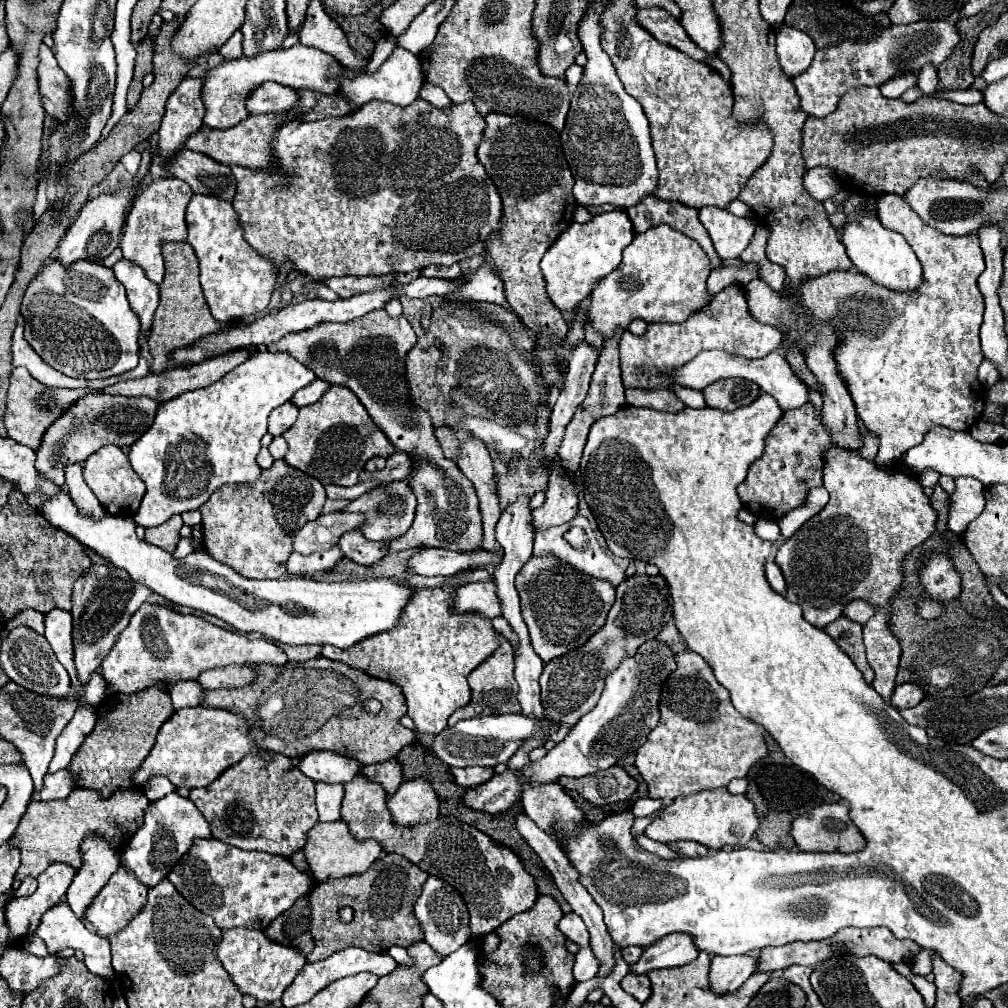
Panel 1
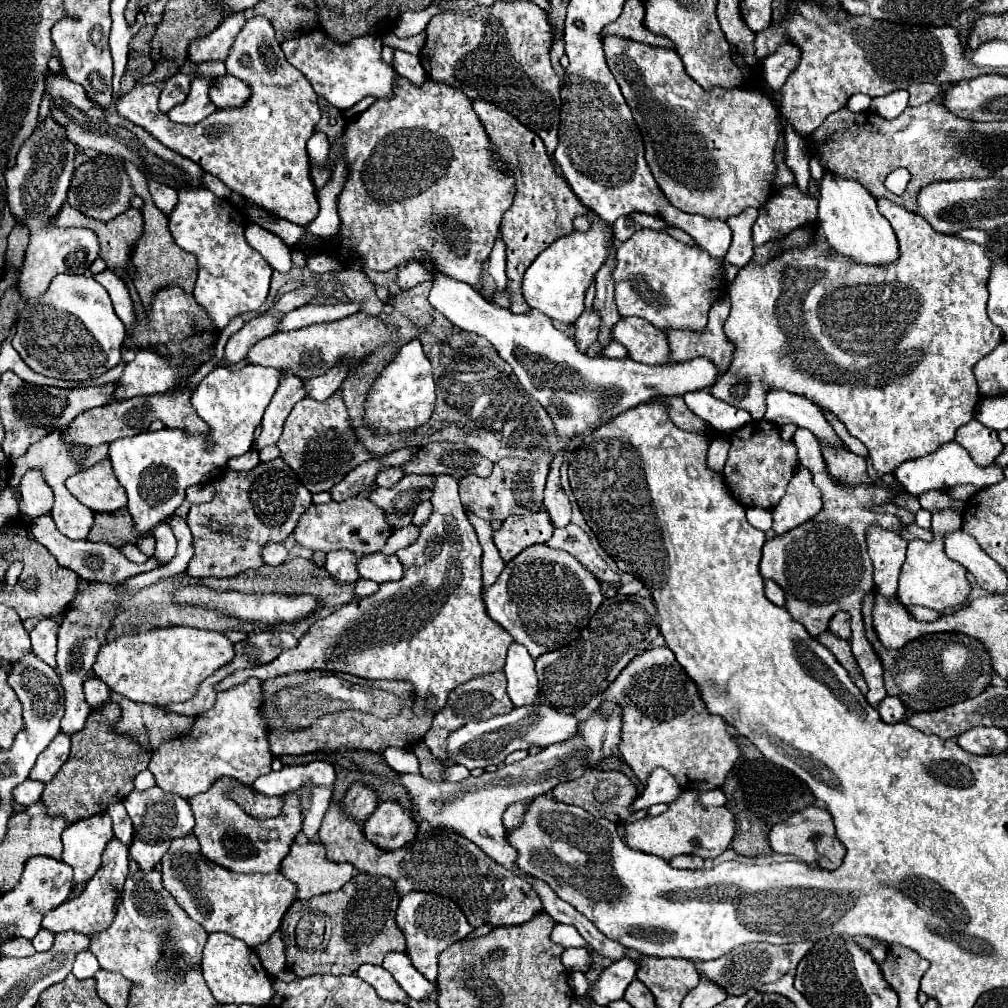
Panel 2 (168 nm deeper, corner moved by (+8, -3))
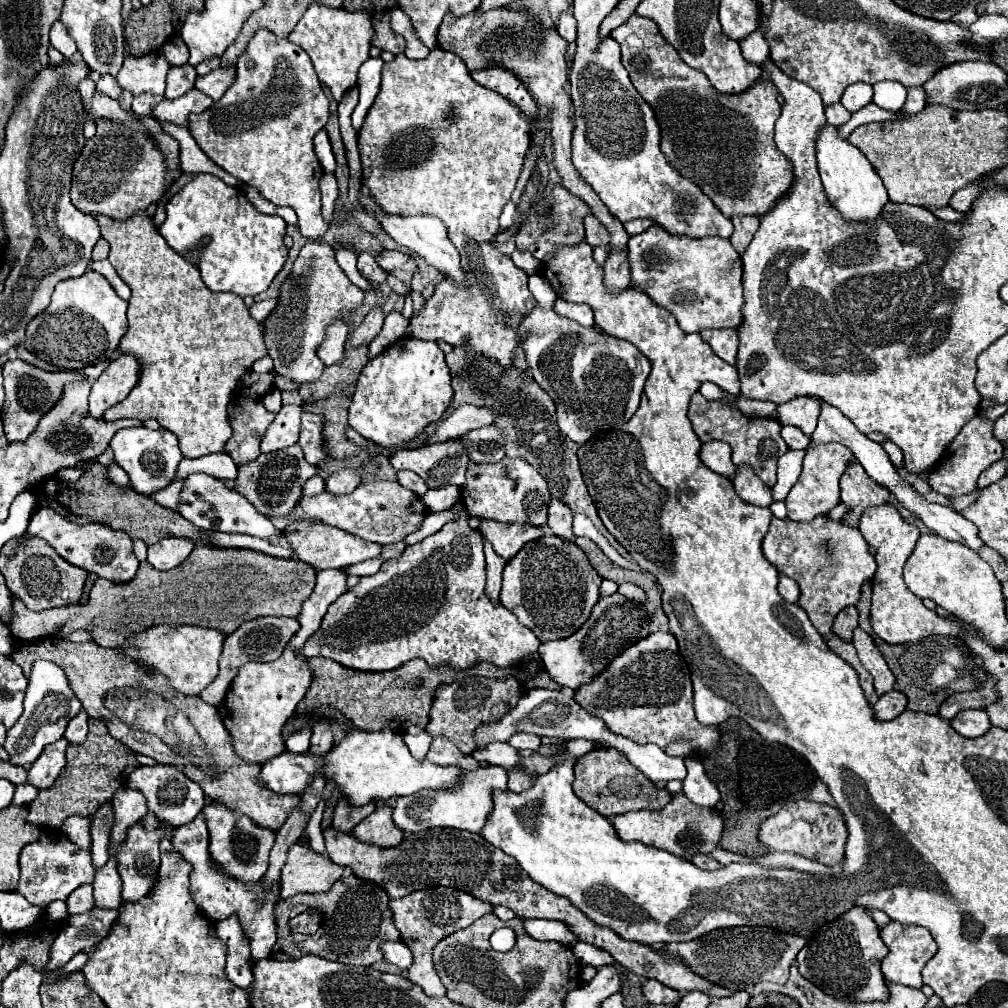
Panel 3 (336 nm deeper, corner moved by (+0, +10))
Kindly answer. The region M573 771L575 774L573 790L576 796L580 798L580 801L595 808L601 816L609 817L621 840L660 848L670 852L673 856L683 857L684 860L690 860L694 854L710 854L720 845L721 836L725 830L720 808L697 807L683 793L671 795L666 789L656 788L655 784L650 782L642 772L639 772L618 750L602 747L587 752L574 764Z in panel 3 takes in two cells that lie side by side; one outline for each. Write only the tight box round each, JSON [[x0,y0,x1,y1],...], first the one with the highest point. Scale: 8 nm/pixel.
[[573,747,673,818],[610,794,724,860]]

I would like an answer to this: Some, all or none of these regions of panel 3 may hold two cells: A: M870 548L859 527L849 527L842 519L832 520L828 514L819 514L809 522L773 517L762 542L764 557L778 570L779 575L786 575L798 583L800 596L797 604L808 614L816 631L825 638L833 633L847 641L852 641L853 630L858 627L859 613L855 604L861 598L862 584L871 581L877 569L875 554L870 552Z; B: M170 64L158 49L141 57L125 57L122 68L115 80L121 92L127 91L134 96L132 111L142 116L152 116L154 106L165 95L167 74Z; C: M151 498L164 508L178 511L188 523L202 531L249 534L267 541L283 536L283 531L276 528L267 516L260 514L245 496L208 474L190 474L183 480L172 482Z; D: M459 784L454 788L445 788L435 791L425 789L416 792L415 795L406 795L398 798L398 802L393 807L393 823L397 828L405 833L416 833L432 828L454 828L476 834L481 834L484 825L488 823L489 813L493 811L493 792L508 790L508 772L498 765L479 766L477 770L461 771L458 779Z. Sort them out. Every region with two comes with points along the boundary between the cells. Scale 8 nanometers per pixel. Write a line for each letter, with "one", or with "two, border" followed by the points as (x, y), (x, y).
A: two, border (854, 605), (851, 604), (844, 607), (835, 616), (830, 629), (831, 632)
B: two, border (134, 97), (141, 93), (157, 94), (160, 97)
C: two, border (184, 479), (180, 488), (177, 510)
D: one

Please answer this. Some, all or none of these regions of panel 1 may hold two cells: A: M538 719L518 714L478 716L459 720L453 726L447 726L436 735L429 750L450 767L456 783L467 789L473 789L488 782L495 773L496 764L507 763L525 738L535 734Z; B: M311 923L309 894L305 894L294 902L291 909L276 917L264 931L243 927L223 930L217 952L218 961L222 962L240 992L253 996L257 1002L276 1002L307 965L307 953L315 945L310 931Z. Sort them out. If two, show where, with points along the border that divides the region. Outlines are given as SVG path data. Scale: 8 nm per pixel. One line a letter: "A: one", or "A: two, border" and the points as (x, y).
A: two, border (450, 767), (469, 765), (492, 767)
B: two, border (263, 933), (275, 941), (297, 946), (306, 953)

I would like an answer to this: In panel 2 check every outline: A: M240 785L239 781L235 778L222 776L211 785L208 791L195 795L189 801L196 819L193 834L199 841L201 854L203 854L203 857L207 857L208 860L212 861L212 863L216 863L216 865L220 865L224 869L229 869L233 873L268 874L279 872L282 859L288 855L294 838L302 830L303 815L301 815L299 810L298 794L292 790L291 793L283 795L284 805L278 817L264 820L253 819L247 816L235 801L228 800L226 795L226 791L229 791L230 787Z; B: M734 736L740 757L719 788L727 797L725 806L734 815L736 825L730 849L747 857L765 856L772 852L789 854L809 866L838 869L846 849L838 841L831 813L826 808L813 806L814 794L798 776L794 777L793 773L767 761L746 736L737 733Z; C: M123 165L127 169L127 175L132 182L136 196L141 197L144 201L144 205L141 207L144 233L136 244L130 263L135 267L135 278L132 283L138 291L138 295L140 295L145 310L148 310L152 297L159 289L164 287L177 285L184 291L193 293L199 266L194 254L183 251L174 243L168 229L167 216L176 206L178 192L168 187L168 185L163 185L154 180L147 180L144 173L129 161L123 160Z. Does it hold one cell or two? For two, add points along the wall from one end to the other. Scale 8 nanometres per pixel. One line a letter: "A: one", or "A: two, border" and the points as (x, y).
A: one
B: two, border (812, 806), (809, 805), (793, 812), (768, 831), (766, 837), (767, 844), (773, 851)
C: two, border (149, 180), (147, 186), (151, 199), (167, 215)

